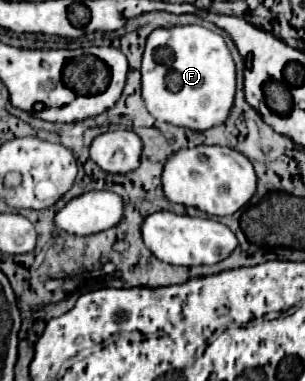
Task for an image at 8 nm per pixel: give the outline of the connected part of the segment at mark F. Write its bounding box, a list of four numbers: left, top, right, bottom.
[141,24,235,130]

